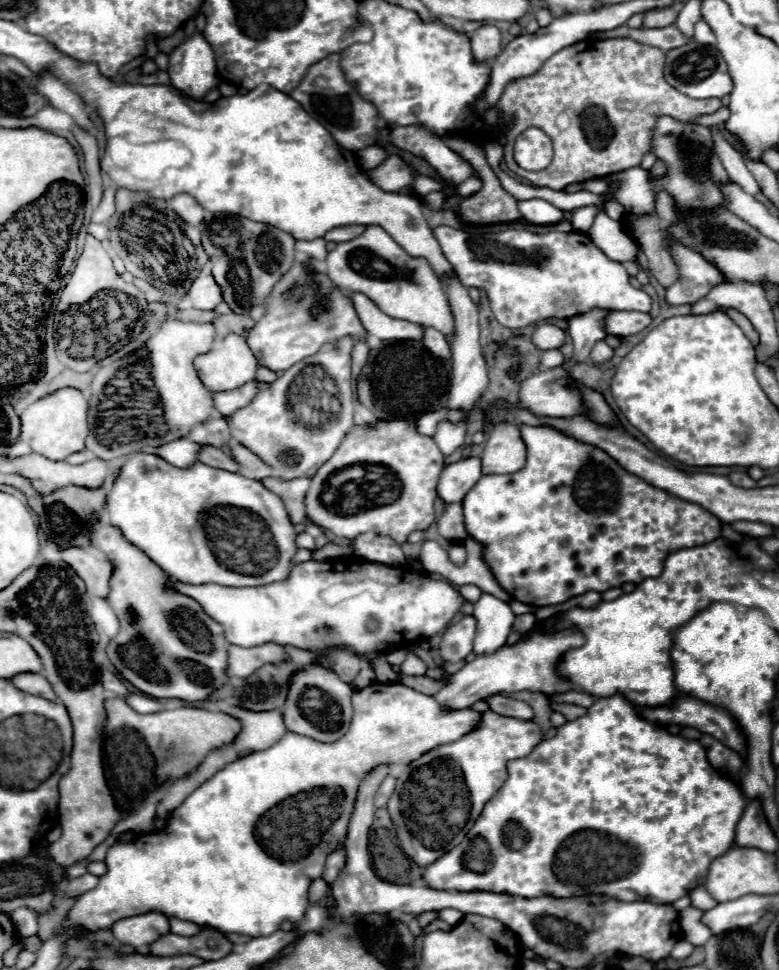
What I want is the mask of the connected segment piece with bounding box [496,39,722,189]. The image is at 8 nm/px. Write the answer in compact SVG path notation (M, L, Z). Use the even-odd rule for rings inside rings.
M584 39L576 45L570 45L554 53L534 75L510 81L496 105L496 109L502 111L514 125L504 133L506 165L514 173L526 177L532 185L552 189L564 189L572 183L584 183L594 177L606 177L640 165L652 143L652 125L660 115L670 115L678 121L694 121L704 113L716 113L720 107L720 99L698 101L668 85L664 79L664 51L632 39ZM528 127L540 127L554 143L554 159L542 171L526 171L512 157L514 139Z

